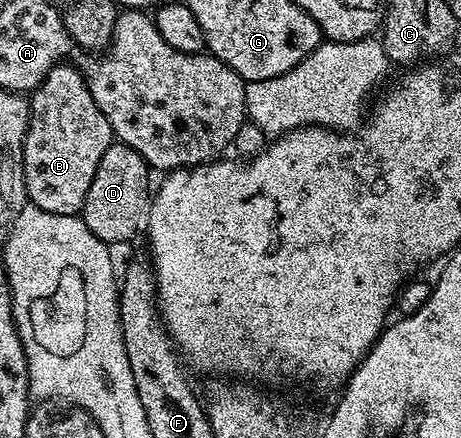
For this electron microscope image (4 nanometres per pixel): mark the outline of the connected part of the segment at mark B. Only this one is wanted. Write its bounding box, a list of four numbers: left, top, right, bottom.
[25,62,115,216]

